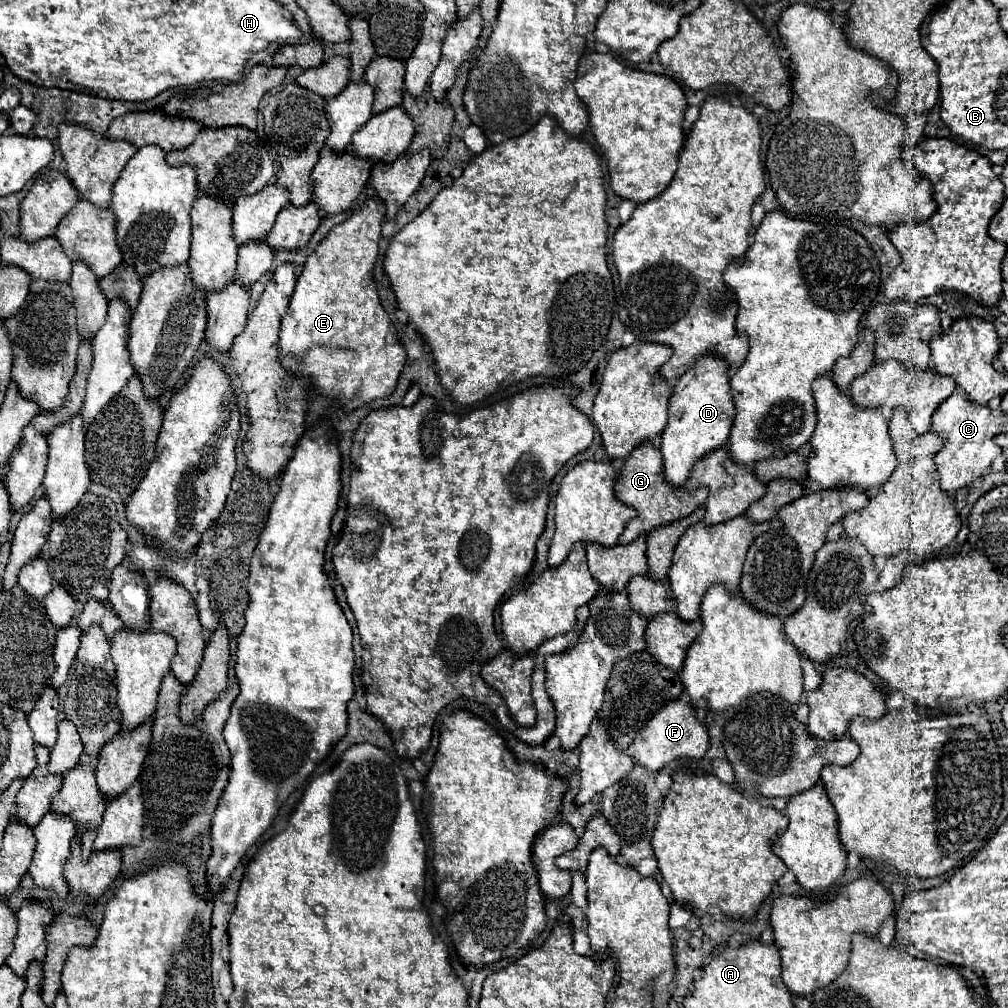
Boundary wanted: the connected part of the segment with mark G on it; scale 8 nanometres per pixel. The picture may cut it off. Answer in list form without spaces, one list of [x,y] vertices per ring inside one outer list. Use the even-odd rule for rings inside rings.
[[[644,442],[638,448],[634,448],[634,452],[630,452],[630,456],[624,460],[624,466],[618,472],[614,492],[622,504],[626,504],[638,512],[638,516],[628,522],[626,530],[620,536],[622,546],[630,544],[634,538],[646,534],[648,530],[654,530],[658,526],[666,526],[666,524],[672,524],[680,518],[690,516],[708,498],[706,488],[698,488],[696,492],[686,492],[686,490],[672,490],[670,492],[668,490],[666,482],[662,482],[662,454],[654,446],[654,442]]]

